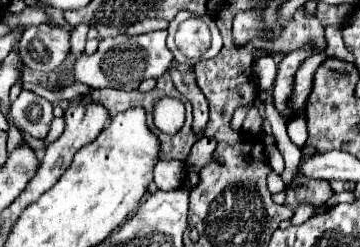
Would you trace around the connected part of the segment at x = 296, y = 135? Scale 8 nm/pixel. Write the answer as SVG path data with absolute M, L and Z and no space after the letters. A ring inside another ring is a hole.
M296 117L296 119L288 125L288 135L290 135L290 139L292 139L298 147L304 147L304 143L306 143L306 139L308 139L308 129L306 129L304 117Z

